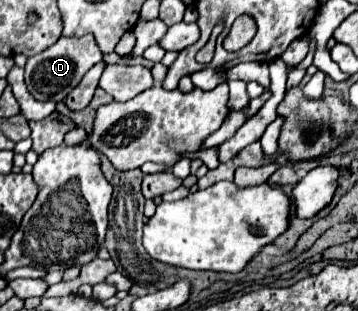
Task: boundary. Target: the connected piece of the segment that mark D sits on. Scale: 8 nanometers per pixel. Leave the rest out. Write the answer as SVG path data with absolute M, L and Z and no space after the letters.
M60 36L56 44L52 44L50 48L46 48L40 54L28 58L24 82L28 86L28 92L36 100L40 100L40 102L48 102L48 100L62 102L70 94L70 90L74 90L74 86L78 86L82 76L100 60L102 60L102 52L98 50L92 36L82 36L82 38Z

